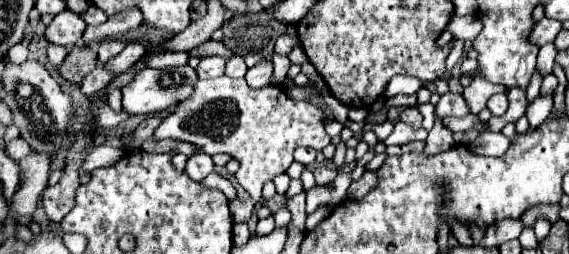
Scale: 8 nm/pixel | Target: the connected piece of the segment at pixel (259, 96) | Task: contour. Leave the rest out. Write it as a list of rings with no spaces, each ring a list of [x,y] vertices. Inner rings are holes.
[[[221,76],[215,80],[199,80],[199,84],[195,84],[195,96],[179,104],[179,108],[155,128],[155,140],[171,138],[191,142],[209,156],[217,152],[231,154],[241,164],[241,170],[235,174],[237,182],[251,194],[253,202],[259,202],[263,184],[287,172],[293,162],[293,152],[299,146],[311,146],[321,152],[327,144],[331,144],[325,124],[347,122],[349,108],[331,92],[317,90],[313,84],[307,84],[305,88],[309,94],[323,100],[327,110],[313,104],[309,98],[291,98],[287,88],[281,84],[269,84],[267,88],[253,90],[247,86],[245,78]]]

